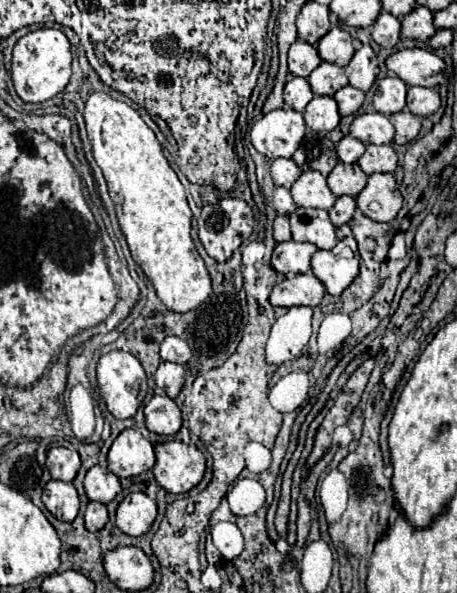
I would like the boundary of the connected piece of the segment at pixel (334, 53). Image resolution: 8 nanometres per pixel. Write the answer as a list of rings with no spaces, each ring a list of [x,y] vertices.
[[[339,26],[331,28],[317,44],[317,52],[325,62],[337,64],[337,66],[347,66],[349,60],[353,58],[353,44],[351,44],[351,34],[347,30],[341,30]]]

